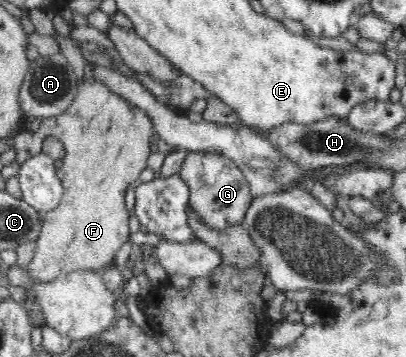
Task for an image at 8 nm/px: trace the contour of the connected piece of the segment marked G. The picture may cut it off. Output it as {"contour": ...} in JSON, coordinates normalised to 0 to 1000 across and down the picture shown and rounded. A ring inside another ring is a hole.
{"contour":[[[515,420],[466,426],[451,448],[443,485],[468,527],[463,574],[488,602],[495,625],[534,647],[599,627],[601,599],[623,555],[596,476],[569,443]]]}

